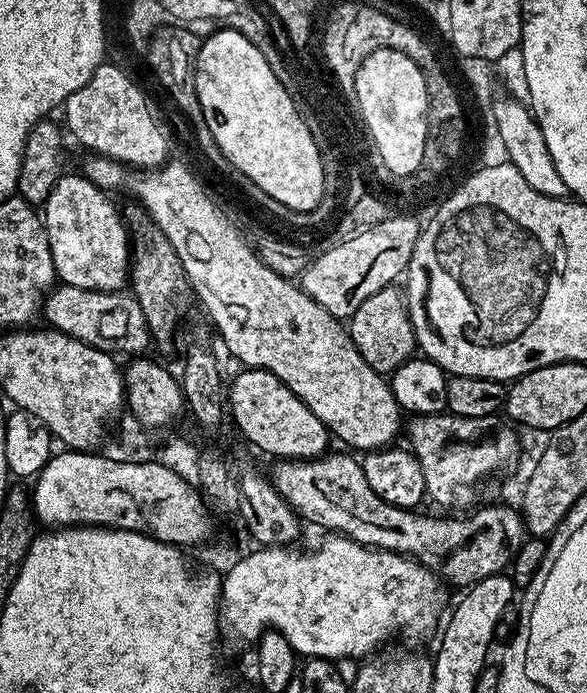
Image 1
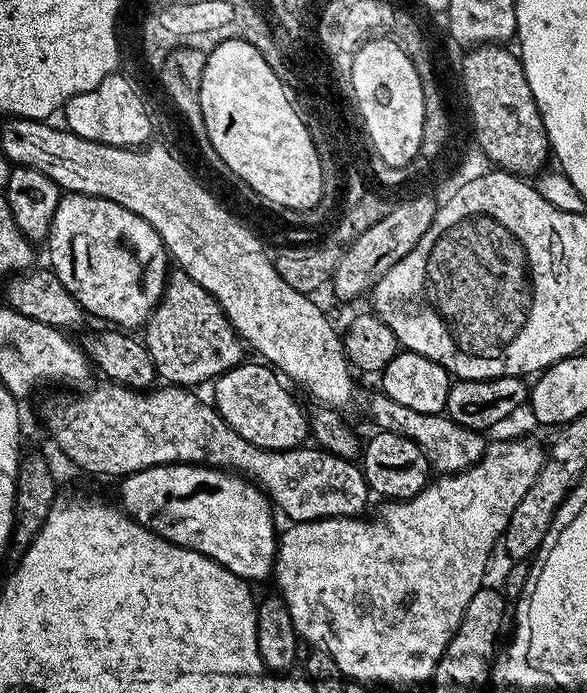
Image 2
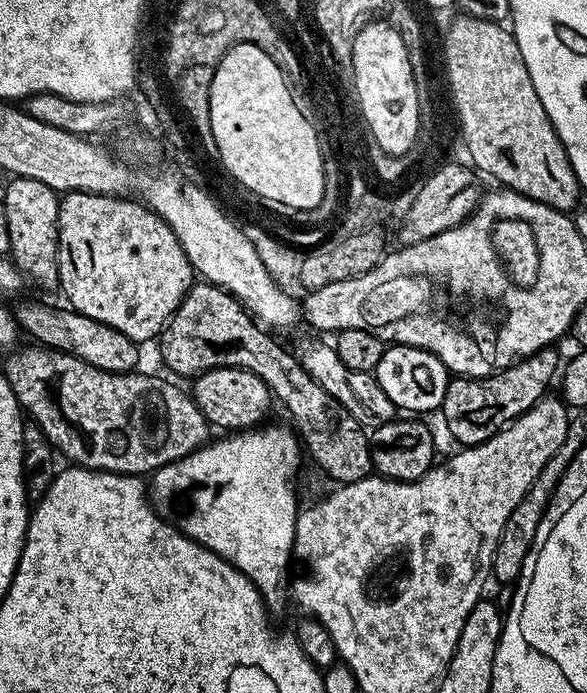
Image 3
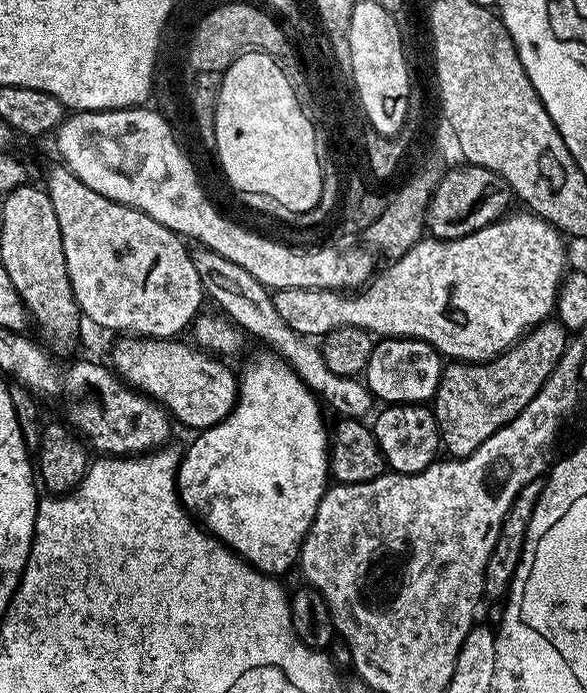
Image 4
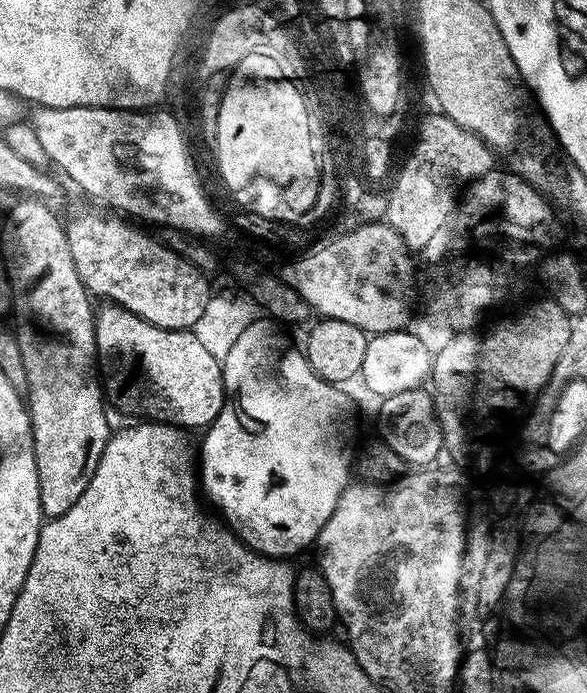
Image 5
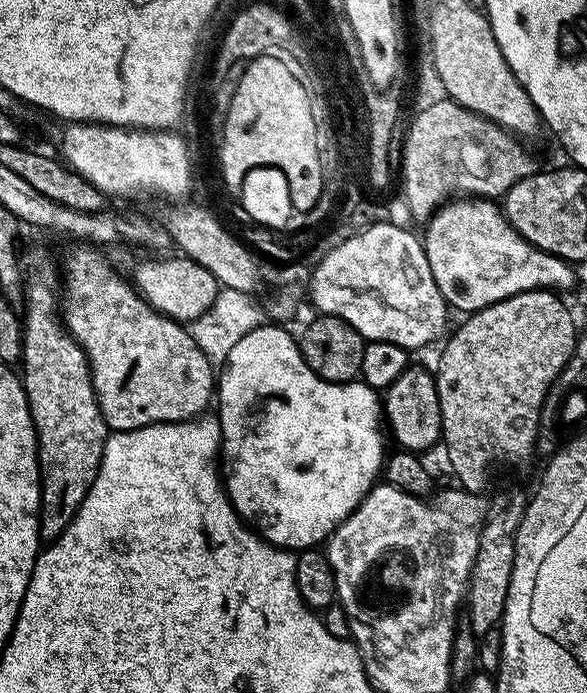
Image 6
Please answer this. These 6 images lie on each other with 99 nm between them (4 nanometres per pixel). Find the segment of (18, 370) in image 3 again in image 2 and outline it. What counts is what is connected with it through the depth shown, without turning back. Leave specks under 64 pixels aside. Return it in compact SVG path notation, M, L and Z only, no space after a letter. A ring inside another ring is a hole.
M103 382L97 388L92 388L89 392L84 392L81 396L52 396L44 405L41 406L40 412L44 415L44 424L48 427L48 432L52 435L52 440L58 447L64 450L64 456L72 464L77 464L84 472L89 472L92 476L116 476L115 478L123 478L131 472L141 472L147 468L153 468L159 464L203 464L210 468L219 468L221 470L231 470L233 473L241 472L244 476L249 476L252 480L257 480L261 484L263 495L267 496L273 505L276 504L289 516L289 521L299 522L302 520L332 520L336 516L347 516L349 518L360 518L365 515L364 512L368 508L368 496L370 497L370 489L368 479L364 476L363 467L359 463L347 460L341 456L330 454L324 448L319 446L301 446L299 448L287 448L284 452L271 452L268 448L256 448L250 442L246 442L246 438L242 438L242 434L238 434L235 428L231 428L225 420L222 419L219 412L211 403L208 404L204 400L199 400L193 396L184 386L156 386L151 390L141 390L139 388L127 388L115 382Z

